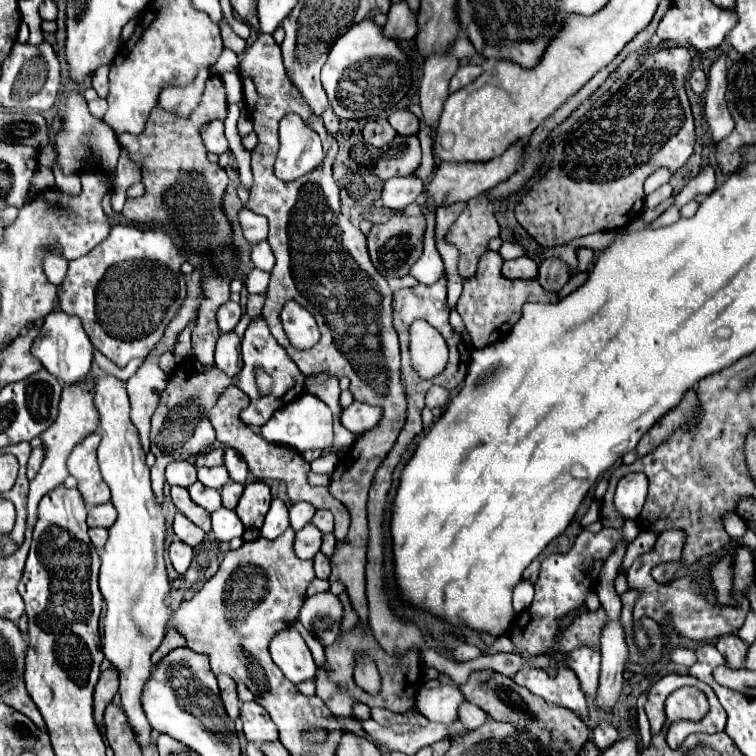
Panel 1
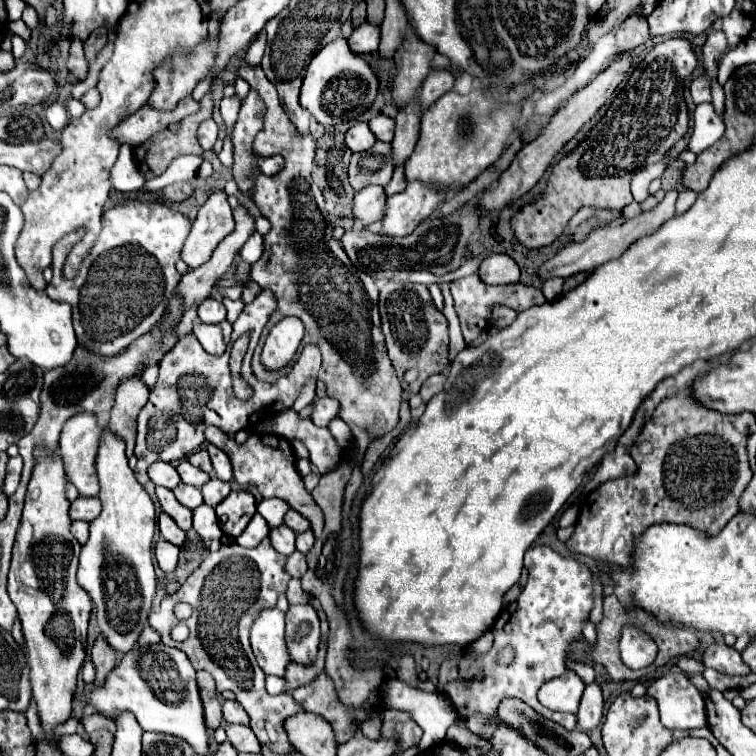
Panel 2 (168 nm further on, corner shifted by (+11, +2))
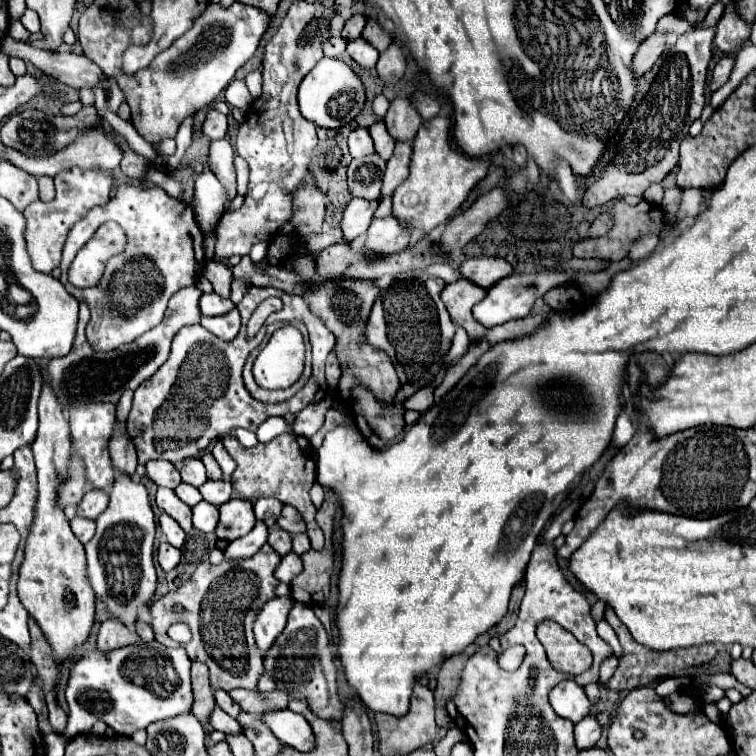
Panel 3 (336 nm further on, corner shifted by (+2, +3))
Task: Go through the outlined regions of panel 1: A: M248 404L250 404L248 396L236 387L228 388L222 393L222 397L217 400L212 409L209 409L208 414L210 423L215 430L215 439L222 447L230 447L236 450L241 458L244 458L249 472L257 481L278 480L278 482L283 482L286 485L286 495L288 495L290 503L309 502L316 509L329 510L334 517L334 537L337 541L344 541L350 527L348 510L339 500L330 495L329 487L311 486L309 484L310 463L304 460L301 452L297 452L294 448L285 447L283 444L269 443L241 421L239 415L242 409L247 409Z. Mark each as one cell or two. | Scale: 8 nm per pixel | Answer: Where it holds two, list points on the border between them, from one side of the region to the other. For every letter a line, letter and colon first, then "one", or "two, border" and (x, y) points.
A: one

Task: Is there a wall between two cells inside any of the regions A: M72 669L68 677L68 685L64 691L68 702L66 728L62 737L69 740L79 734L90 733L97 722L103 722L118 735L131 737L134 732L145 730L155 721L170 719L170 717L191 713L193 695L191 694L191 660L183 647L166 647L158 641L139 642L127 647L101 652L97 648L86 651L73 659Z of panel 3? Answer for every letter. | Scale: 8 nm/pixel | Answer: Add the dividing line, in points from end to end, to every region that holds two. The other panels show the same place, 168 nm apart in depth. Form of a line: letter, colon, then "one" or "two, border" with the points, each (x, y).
A: one

